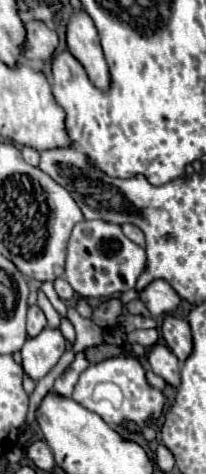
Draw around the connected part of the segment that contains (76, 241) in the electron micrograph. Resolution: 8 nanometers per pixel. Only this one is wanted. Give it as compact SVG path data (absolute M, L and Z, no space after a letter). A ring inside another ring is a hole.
M82 220L74 226L68 240L64 278L82 298L108 298L132 290L144 266L144 248L128 240L118 224L106 220Z

